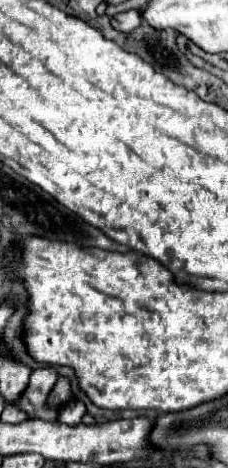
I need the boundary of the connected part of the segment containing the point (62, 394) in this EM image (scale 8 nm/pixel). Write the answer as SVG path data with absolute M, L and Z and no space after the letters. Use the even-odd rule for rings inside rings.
M60 377L60 379L56 381L56 385L54 385L52 393L50 393L50 399L48 399L48 403L52 403L52 405L64 405L68 399L72 399L70 383L68 383L68 379Z

